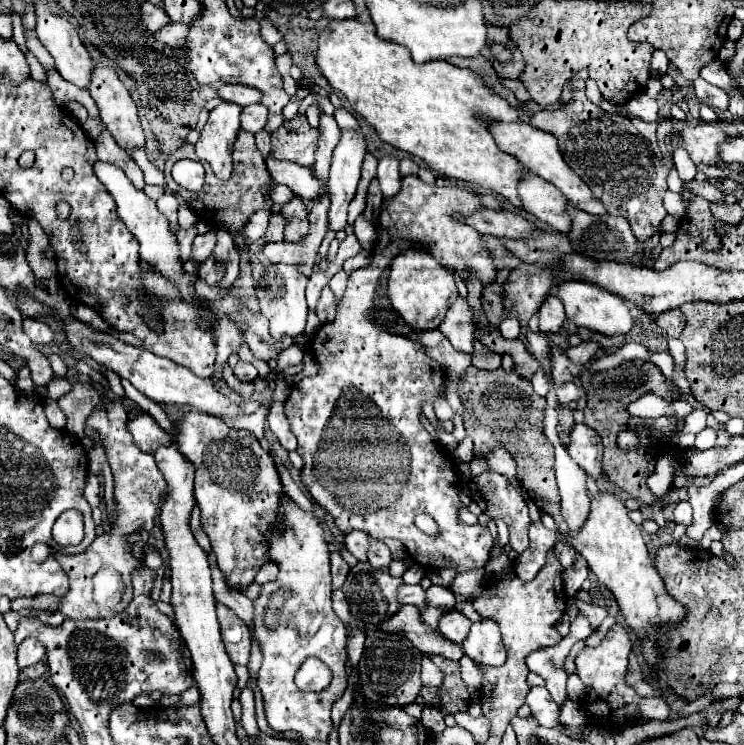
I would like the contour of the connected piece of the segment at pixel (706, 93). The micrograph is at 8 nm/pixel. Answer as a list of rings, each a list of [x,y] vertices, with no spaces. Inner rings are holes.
[[[696,79],[694,81],[694,91],[696,91],[696,97],[700,99],[700,103],[704,103],[712,109],[718,109],[718,111],[728,109],[728,95],[726,95],[724,89],[714,87],[714,85],[706,83],[704,79]]]

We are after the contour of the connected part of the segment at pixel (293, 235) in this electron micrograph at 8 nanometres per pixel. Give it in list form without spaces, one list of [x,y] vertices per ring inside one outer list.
[[[288,219],[286,221],[286,241],[292,243],[300,243],[304,241],[304,237],[308,235],[308,221],[300,221],[300,219]]]

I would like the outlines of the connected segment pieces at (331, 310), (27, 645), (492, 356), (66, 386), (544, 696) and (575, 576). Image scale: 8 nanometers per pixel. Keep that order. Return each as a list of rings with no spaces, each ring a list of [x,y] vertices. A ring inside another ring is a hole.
[[[329,286],[324,287],[324,289],[321,291],[320,299],[316,307],[316,313],[323,324],[332,322],[335,319],[335,299]]]
[[[24,639],[22,645],[18,647],[18,667],[24,669],[30,665],[36,665],[44,659],[44,655],[46,655],[46,647],[40,641]]]
[[[474,341],[474,349],[476,353],[472,355],[472,365],[480,367],[480,369],[498,369],[500,367],[500,355],[490,351],[486,345],[482,345],[480,341]]]
[[[65,378],[54,379],[48,384],[47,398],[52,400],[57,400],[55,397],[59,398],[59,393],[68,393],[71,391],[72,386]]]
[[[532,687],[526,697],[526,705],[532,709],[532,715],[540,721],[542,727],[558,725],[558,705],[546,687]]]
[[[578,557],[578,559],[574,561],[574,565],[564,571],[566,595],[568,595],[568,597],[576,597],[576,593],[578,593],[580,587],[582,587],[582,583],[586,581],[586,577],[588,577],[588,563],[586,563],[582,557]]]

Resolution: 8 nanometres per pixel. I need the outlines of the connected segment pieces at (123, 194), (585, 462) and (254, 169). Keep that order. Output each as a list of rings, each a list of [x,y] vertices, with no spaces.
[[[96,161],[94,163],[94,173],[100,179],[100,183],[106,187],[106,191],[114,197],[116,207],[118,207],[118,215],[124,221],[124,225],[128,227],[128,231],[138,239],[142,261],[146,261],[148,265],[156,265],[156,269],[160,269],[162,273],[170,275],[172,281],[176,281],[176,285],[180,285],[180,293],[184,293],[184,301],[192,303],[192,285],[196,281],[196,275],[188,275],[188,273],[182,271],[182,261],[180,261],[180,253],[178,253],[178,241],[172,235],[166,217],[158,211],[156,201],[152,201],[144,191],[138,191],[132,185],[132,181],[126,177],[126,173],[120,167],[112,165],[112,163]]]
[[[576,423],[570,433],[570,443],[568,443],[568,453],[570,457],[586,469],[592,477],[598,477],[602,471],[602,441],[598,433],[584,423]]]
[[[240,129],[238,131],[238,137],[236,137],[236,143],[234,143],[234,171],[230,175],[228,181],[220,181],[216,179],[216,175],[212,171],[206,171],[206,183],[204,187],[198,191],[198,193],[188,193],[186,189],[180,189],[172,175],[170,175],[170,165],[176,163],[178,159],[194,159],[196,161],[196,153],[194,153],[194,145],[192,143],[184,143],[172,157],[170,161],[166,163],[166,169],[164,169],[164,175],[166,175],[166,187],[180,195],[188,205],[190,209],[194,211],[194,215],[200,219],[200,221],[206,221],[210,227],[214,229],[226,229],[228,233],[240,233],[244,235],[244,227],[246,223],[250,221],[250,217],[262,209],[262,207],[272,207],[272,199],[270,195],[262,193],[262,187],[272,187],[272,177],[266,169],[266,163],[264,163],[264,157],[262,153],[256,149],[256,143],[254,143],[254,135]]]

